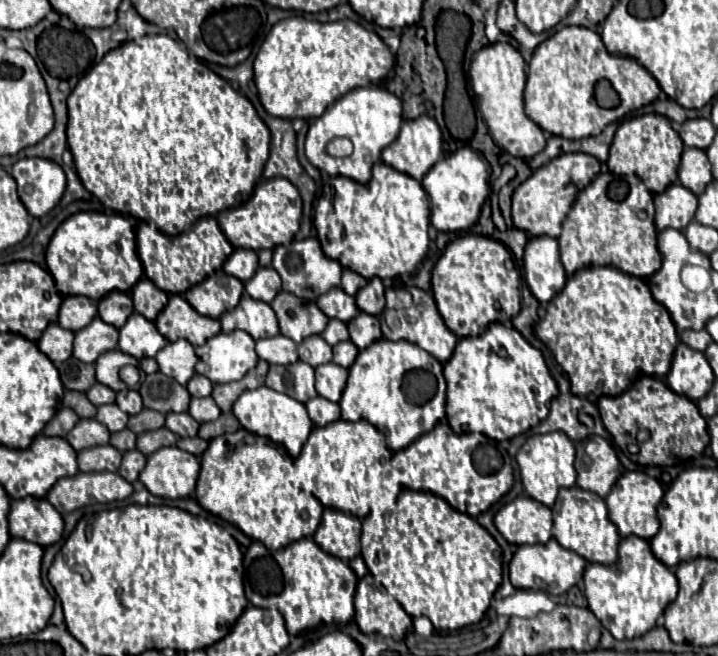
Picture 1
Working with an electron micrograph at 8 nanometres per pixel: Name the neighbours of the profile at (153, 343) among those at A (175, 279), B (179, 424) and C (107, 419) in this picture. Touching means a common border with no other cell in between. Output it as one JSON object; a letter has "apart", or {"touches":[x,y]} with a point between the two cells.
{"A":"apart","B":"apart","C":"apart"}

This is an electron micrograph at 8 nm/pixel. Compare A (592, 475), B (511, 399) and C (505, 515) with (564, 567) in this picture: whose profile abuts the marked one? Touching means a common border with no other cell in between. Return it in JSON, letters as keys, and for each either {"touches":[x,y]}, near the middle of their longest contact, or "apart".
{"A":"apart","B":"apart","C":{"touches":[535,543]}}

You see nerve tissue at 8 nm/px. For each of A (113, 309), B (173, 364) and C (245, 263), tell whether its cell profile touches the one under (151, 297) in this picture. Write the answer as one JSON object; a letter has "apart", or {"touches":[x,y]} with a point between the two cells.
{"A":{"touches":[131,301]},"B":"apart","C":"apart"}

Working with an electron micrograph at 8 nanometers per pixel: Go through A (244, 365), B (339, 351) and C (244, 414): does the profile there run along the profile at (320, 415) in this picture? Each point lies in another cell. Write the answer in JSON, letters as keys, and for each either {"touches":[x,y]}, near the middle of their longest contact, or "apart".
{"A":"apart","B":"apart","C":{"touches":[308,415]}}

